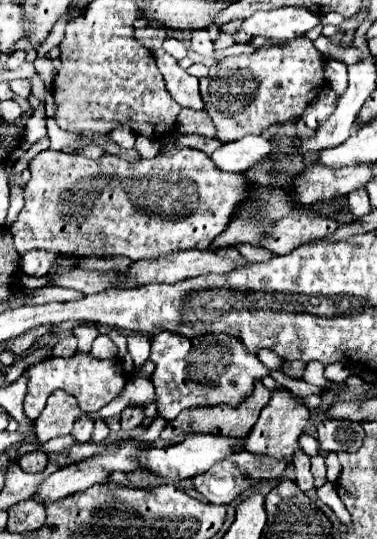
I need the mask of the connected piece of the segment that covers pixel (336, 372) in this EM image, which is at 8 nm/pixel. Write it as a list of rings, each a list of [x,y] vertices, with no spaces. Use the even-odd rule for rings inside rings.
[[[332,363],[332,365],[326,365],[326,369],[324,369],[324,377],[334,383],[342,383],[348,375],[350,375],[350,369],[342,363]]]

